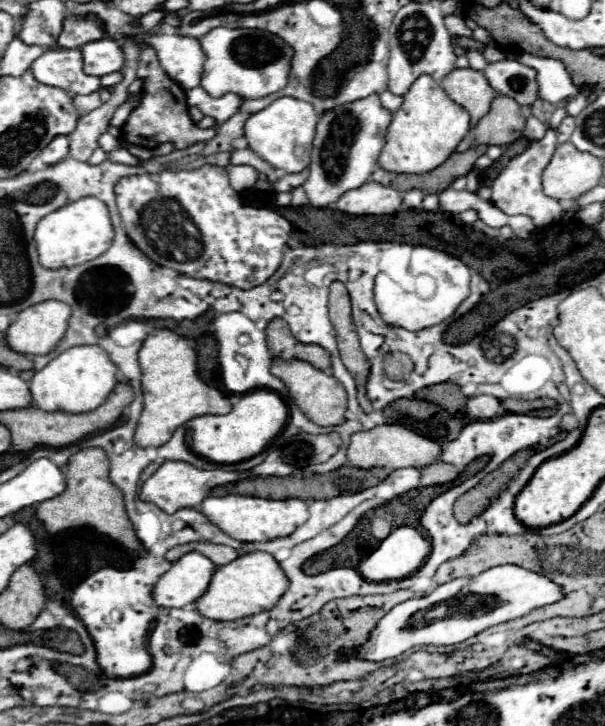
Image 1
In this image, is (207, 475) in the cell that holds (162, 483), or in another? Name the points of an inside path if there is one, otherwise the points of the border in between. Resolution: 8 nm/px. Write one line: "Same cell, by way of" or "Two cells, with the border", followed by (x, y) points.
Same cell, by way of (173, 489), (199, 484), (204, 476)

